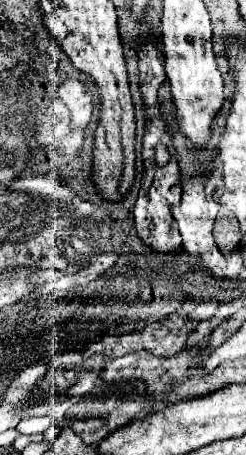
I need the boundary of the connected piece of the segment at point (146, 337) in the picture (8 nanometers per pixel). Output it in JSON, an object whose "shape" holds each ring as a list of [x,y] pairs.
{"shape":[[[169,315],[163,321],[151,323],[141,331],[127,335],[127,339],[119,339],[117,349],[123,349],[123,355],[135,351],[149,351],[157,357],[173,357],[185,347],[185,339],[195,325],[197,323],[187,323],[185,317]]]}

